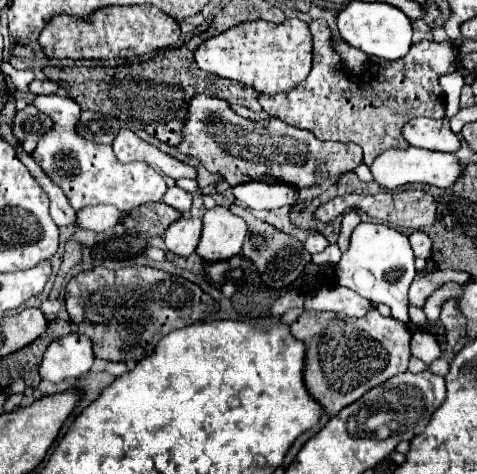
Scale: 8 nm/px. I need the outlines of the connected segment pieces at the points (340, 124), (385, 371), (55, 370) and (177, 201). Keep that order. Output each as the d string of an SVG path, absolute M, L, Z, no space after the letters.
M322 19L312 21L310 31L312 31L312 37L314 37L314 61L312 61L312 69L310 69L308 77L288 93L260 95L258 97L258 103L262 105L262 109L270 117L276 117L276 119L280 119L280 121L284 121L292 127L308 129L324 141L342 141L342 143L352 141L352 143L356 143L364 151L364 163L366 165L370 165L386 149L408 147L408 143L402 137L402 127L410 119L414 119L414 117L432 117L432 119L444 117L444 97L446 95L444 95L444 91L438 83L438 77L444 75L444 73L456 71L456 55L454 55L450 41L442 41L442 43L420 41L418 45L410 47L406 57L400 57L396 61L384 61L384 59L374 57L374 59L370 59L372 65L368 65L368 69L364 73L354 75L342 65L340 55L334 51L332 35L330 35L326 21L322 21Z
M302 313L292 325L290 333L294 339L302 341L306 345L304 351L304 385L310 397L314 397L322 407L324 413L336 415L340 409L348 407L350 403L358 401L364 393L368 393L372 387L388 381L390 377L404 373L408 369L410 359L410 329L406 323L384 317L378 313L368 313L362 319L352 319L344 313Z
M70 333L48 345L40 363L40 379L60 383L64 379L80 379L94 363L92 341L86 335Z
M170 187L168 191L166 191L166 195L164 195L164 201L170 205L170 207L174 207L174 209L178 209L180 213L188 213L190 211L190 207L192 207L192 195L188 193L188 191L184 191L184 189L180 189L180 187Z

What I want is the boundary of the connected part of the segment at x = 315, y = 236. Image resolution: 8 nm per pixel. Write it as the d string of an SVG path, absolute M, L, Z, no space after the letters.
M312 233L312 235L306 239L304 247L306 247L310 253L320 253L320 251L324 251L324 249L328 247L328 239L326 239L324 235L320 235L320 233Z

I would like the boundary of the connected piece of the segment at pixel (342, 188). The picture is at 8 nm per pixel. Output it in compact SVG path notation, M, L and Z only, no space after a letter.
M344 173L338 183L338 195L344 195L344 193L366 193L366 185L356 177L356 173Z

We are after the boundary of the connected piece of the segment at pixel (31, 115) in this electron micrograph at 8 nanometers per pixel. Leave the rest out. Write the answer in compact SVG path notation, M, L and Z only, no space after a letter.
M26 105L12 117L12 133L26 153L32 153L38 139L52 127L52 119L40 113L36 107Z

